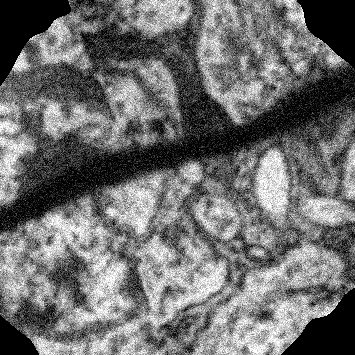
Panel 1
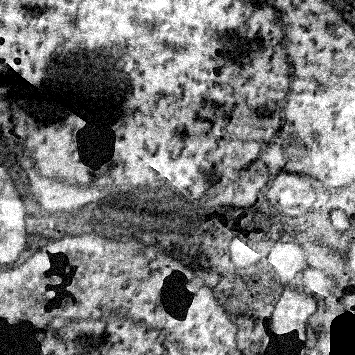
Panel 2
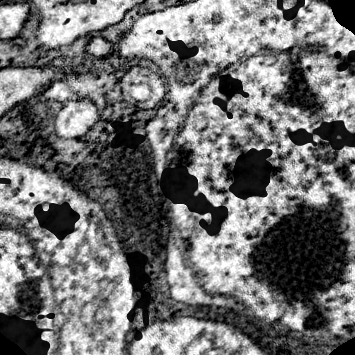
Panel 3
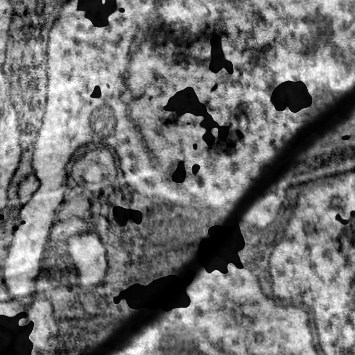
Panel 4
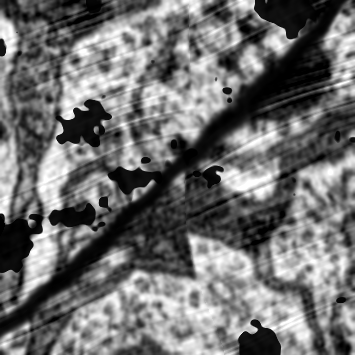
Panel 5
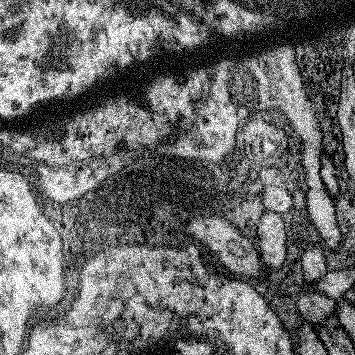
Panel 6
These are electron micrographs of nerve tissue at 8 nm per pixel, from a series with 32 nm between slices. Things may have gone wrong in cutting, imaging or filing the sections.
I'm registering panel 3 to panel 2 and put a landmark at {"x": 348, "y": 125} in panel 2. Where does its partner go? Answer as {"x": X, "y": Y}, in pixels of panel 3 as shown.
{"x": 192, "y": 11}

